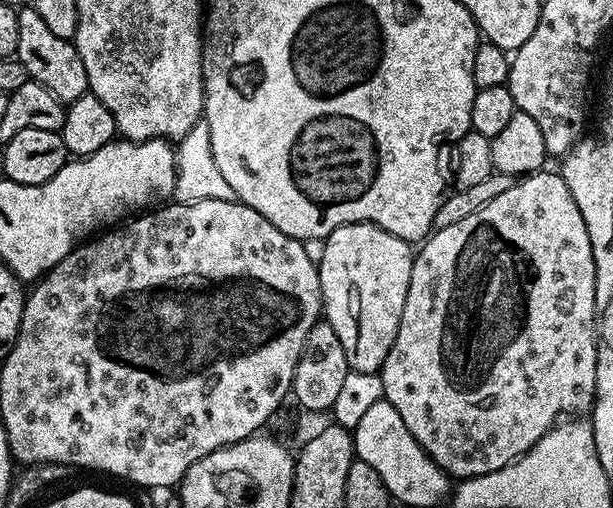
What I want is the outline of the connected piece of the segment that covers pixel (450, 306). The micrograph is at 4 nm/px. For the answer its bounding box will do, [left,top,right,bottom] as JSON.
[379,169,597,480]

